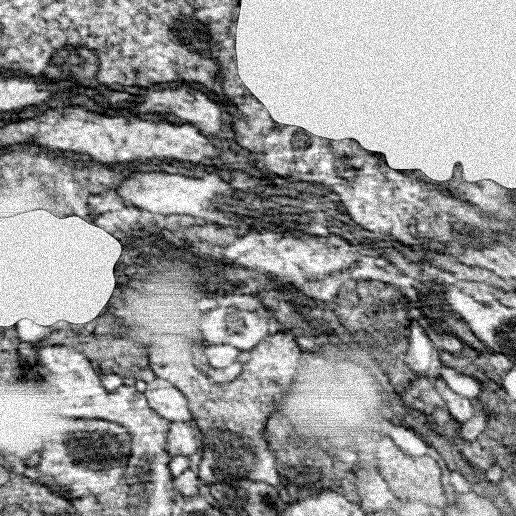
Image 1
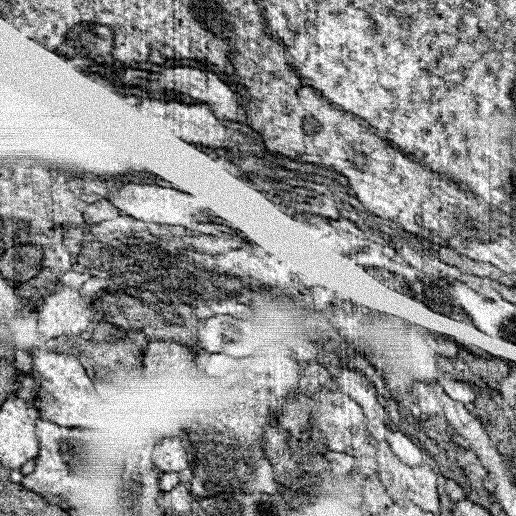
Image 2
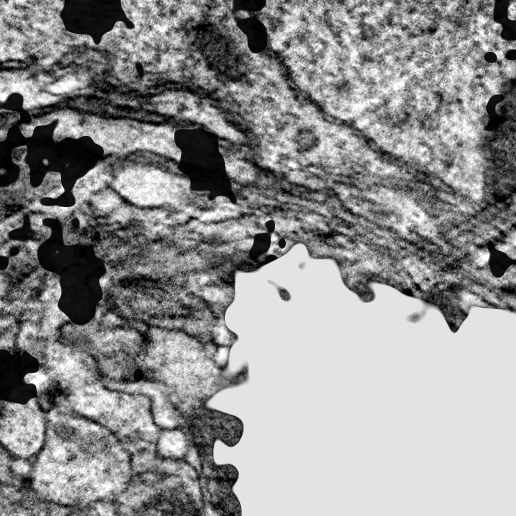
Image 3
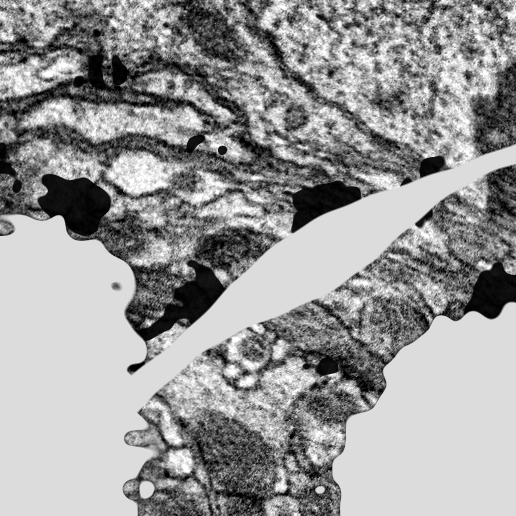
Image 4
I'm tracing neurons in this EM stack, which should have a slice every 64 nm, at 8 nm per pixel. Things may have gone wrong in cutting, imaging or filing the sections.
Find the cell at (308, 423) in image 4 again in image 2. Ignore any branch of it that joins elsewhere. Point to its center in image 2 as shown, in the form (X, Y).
(339, 419)

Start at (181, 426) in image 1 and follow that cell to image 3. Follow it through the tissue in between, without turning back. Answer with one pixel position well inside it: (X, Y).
(171, 444)

